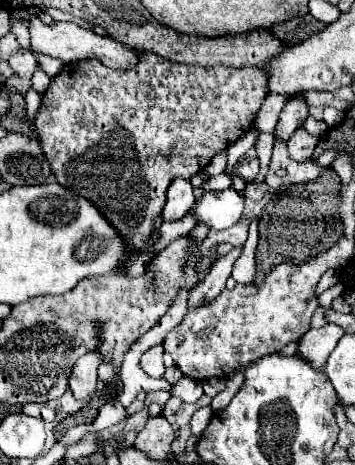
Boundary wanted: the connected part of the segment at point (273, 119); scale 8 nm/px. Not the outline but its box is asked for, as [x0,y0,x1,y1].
[256,93,288,133]

